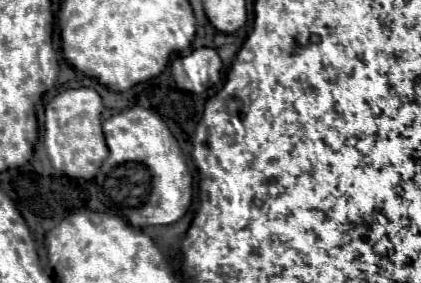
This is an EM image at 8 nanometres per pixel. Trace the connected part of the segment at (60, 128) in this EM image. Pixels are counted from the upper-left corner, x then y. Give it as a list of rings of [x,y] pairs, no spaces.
[[[69,88],[53,96],[45,106],[45,150],[55,170],[71,178],[91,180],[107,158],[107,144],[101,132],[103,102],[93,88]]]

